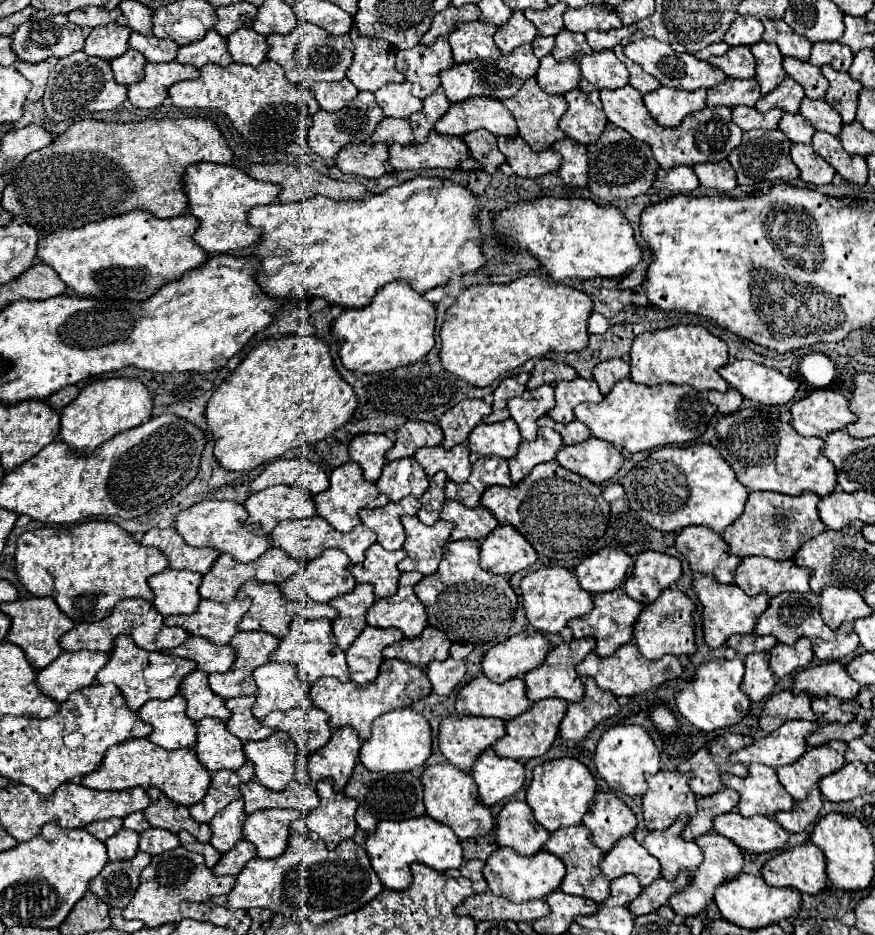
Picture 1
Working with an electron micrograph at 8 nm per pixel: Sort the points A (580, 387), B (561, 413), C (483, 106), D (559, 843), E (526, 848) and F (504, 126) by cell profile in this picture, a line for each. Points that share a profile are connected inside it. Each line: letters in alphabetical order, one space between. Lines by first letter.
A B
C F
D
E

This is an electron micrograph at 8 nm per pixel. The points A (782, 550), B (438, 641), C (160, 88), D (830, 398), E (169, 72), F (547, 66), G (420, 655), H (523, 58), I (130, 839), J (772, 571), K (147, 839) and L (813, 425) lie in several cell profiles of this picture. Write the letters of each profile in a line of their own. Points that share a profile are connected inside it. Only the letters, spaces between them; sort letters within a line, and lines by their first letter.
A
B G
C E
D L
F
H
I
J
K

